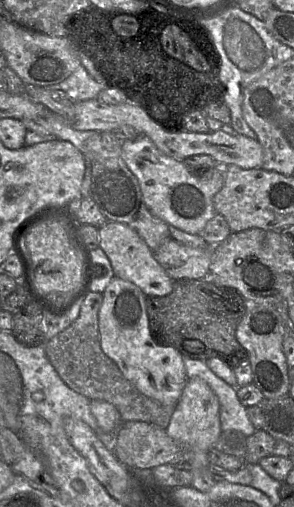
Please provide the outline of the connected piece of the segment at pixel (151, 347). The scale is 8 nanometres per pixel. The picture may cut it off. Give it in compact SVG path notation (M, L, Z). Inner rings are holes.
M114 277L102 293L98 312L98 329L101 349L119 368L123 376L143 395L162 404L177 404L188 380L182 354L174 347L162 346L151 336L145 295L135 284Z

